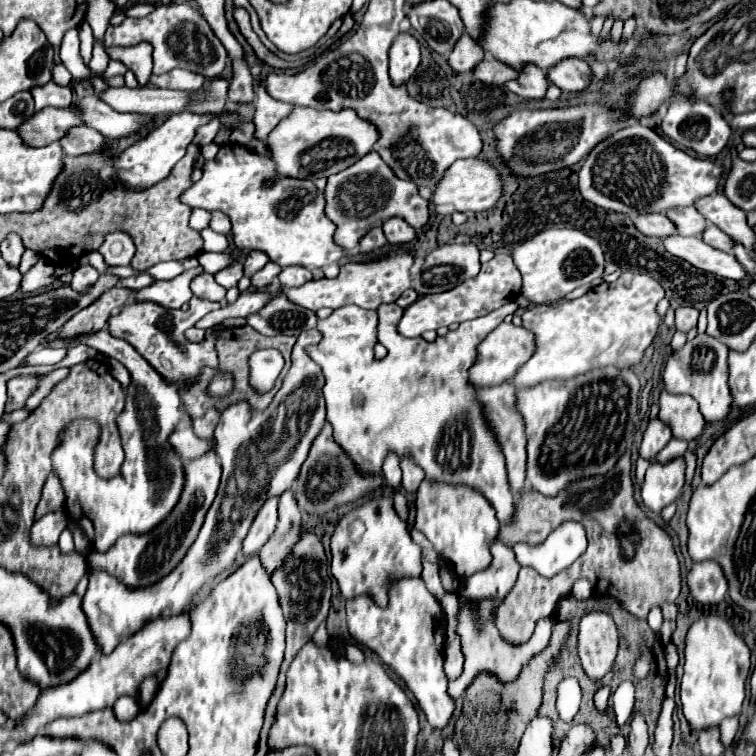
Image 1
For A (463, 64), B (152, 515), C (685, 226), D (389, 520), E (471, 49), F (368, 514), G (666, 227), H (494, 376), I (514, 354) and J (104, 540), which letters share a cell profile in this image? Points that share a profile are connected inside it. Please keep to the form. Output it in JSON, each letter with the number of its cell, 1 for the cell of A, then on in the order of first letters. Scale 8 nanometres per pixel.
{"A":1,"B":2,"C":3,"D":4,"E":1,"F":4,"G":5,"H":6,"I":6,"J":2}

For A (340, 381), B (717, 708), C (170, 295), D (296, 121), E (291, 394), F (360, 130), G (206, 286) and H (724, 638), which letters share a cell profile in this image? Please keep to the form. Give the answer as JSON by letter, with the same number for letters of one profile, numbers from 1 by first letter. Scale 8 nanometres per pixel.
{"A":1,"B":2,"C":3,"D":4,"E":5,"F":4,"G":6,"H":2}

